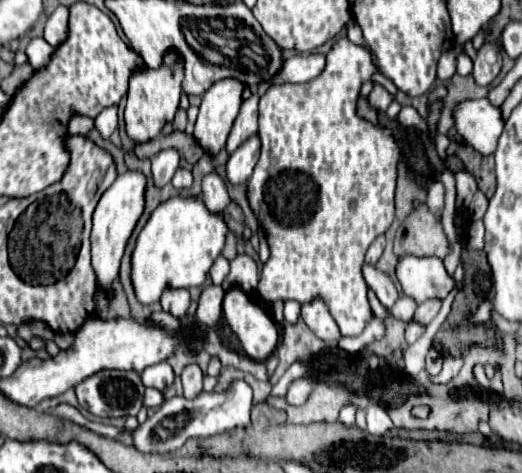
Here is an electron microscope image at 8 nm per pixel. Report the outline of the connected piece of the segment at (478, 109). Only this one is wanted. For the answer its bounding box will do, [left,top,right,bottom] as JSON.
[454,100,504,154]

